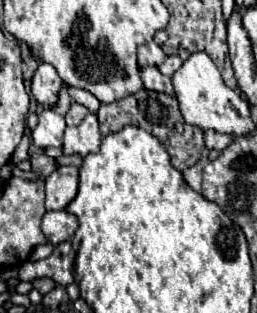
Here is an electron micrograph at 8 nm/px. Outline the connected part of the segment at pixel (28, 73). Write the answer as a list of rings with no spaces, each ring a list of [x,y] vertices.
[[[19,41],[19,47],[21,50],[21,56],[24,56],[22,63],[23,76],[25,80],[30,81],[38,67],[38,62],[33,59],[30,49],[24,42]]]

